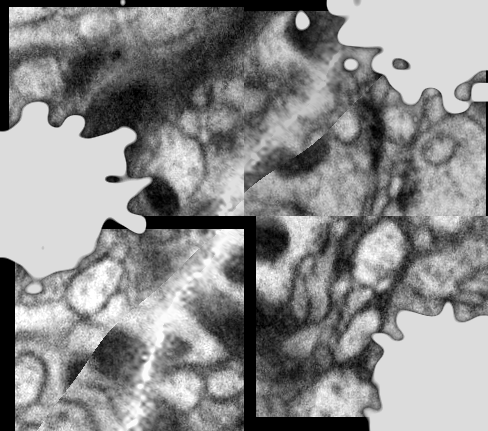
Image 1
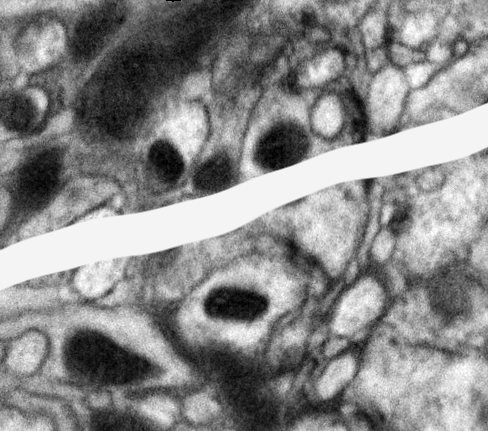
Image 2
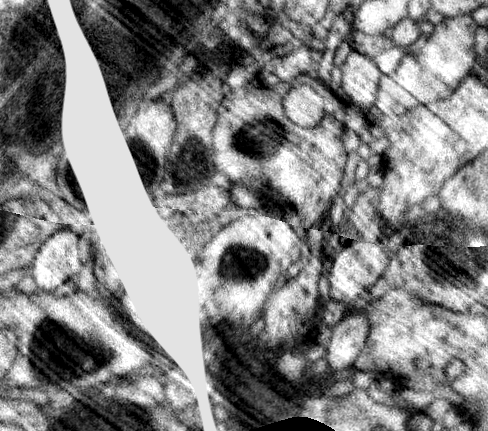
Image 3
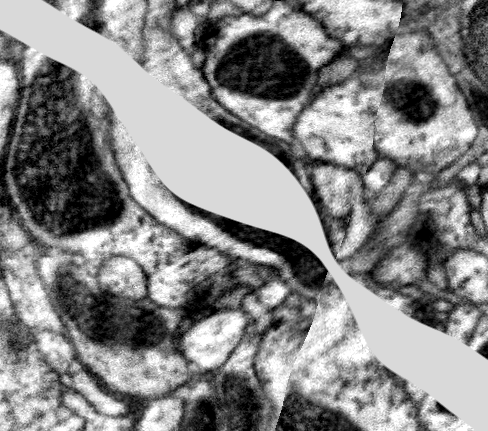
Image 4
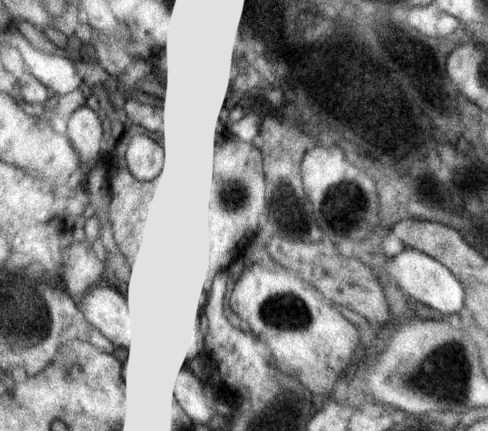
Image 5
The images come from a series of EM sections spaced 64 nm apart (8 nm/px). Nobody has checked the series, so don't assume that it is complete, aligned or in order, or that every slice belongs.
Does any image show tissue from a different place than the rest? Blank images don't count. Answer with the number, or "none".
4

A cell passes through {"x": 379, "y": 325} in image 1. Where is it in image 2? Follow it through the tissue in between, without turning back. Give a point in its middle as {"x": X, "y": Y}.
{"x": 341, "y": 371}

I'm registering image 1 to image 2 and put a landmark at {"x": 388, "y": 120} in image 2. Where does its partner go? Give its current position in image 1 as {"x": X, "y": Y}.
{"x": 407, "y": 129}

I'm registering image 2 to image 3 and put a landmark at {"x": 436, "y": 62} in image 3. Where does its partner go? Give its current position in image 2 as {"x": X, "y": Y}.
{"x": 467, "y": 78}

